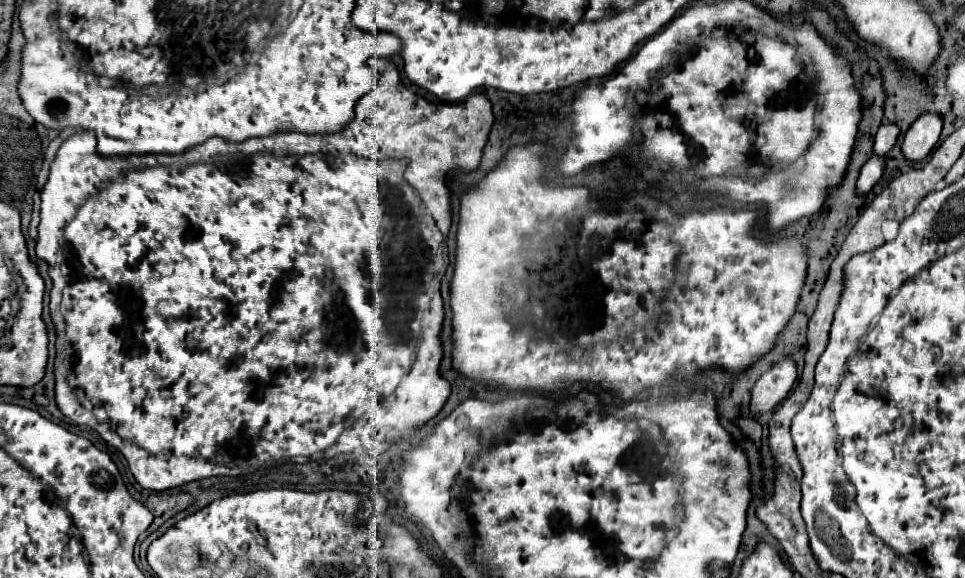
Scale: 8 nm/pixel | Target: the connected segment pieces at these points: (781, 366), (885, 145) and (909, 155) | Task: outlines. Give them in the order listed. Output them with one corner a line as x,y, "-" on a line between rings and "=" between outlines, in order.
784,359
784,361
776,363
754,385
750,411
754,415
772,411
788,395
794,379
796,379
796,365
792,359
=
882,125
874,137
874,153
878,157
884,157
896,143
900,129
896,125
=
926,113
918,117
904,135
902,155
908,161
924,161
934,149
942,131
942,117
936,113

